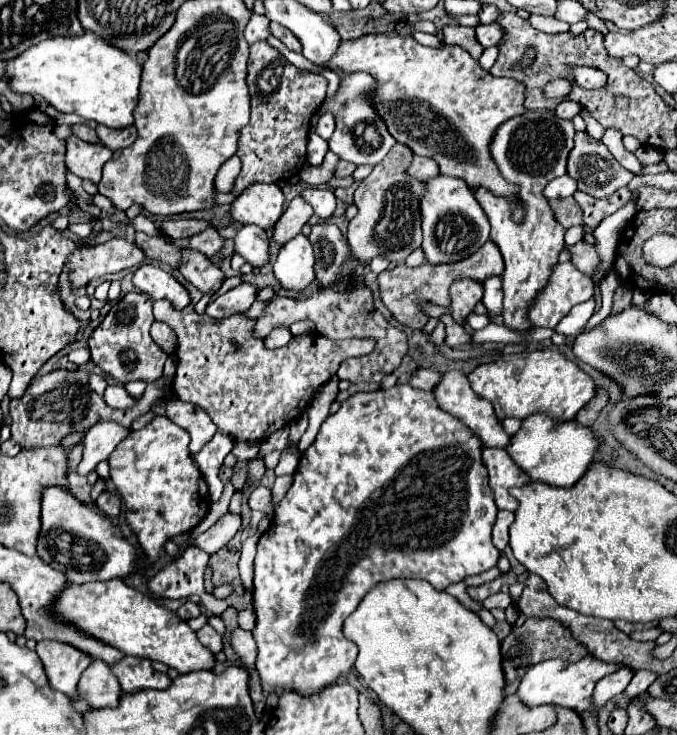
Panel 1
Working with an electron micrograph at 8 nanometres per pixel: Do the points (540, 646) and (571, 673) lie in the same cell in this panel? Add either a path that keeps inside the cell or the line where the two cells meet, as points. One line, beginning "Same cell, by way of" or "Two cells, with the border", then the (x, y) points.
Two cells, with the border (514, 695), (520, 679), (531, 666), (548, 659), (564, 659), (565, 662), (575, 663), (588, 655)

